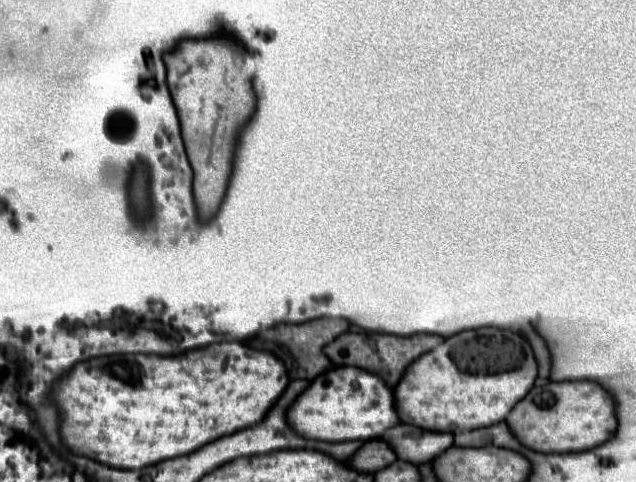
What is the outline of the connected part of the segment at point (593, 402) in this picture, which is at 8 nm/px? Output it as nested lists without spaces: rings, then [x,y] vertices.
[[[549,382],[547,386],[535,386],[523,402],[517,402],[515,410],[507,414],[505,424],[513,432],[513,436],[523,444],[525,448],[531,448],[535,452],[579,452],[595,448],[611,438],[611,434],[617,430],[617,418],[615,418],[615,404],[611,396],[595,382]]]

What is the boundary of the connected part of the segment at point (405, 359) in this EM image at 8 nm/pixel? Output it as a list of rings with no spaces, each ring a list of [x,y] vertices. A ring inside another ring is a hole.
[[[345,332],[345,334],[337,336],[333,342],[327,344],[323,348],[323,354],[333,362],[333,366],[357,366],[357,368],[363,368],[367,372],[383,376],[383,380],[387,384],[395,386],[395,382],[399,382],[399,378],[403,376],[403,370],[411,364],[411,360],[415,360],[421,354],[433,350],[433,346],[437,346],[441,342],[443,342],[443,338],[429,336],[429,334],[401,338],[401,336],[371,334],[371,332],[359,332],[359,334]]]

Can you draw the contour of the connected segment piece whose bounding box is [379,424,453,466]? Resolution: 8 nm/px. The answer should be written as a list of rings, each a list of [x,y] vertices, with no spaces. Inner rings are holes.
[[[399,424],[391,430],[387,430],[387,434],[379,436],[379,440],[387,442],[399,460],[411,462],[415,466],[431,462],[443,450],[453,446],[451,434],[427,432],[427,430],[421,430],[415,426],[407,426],[407,424]]]

